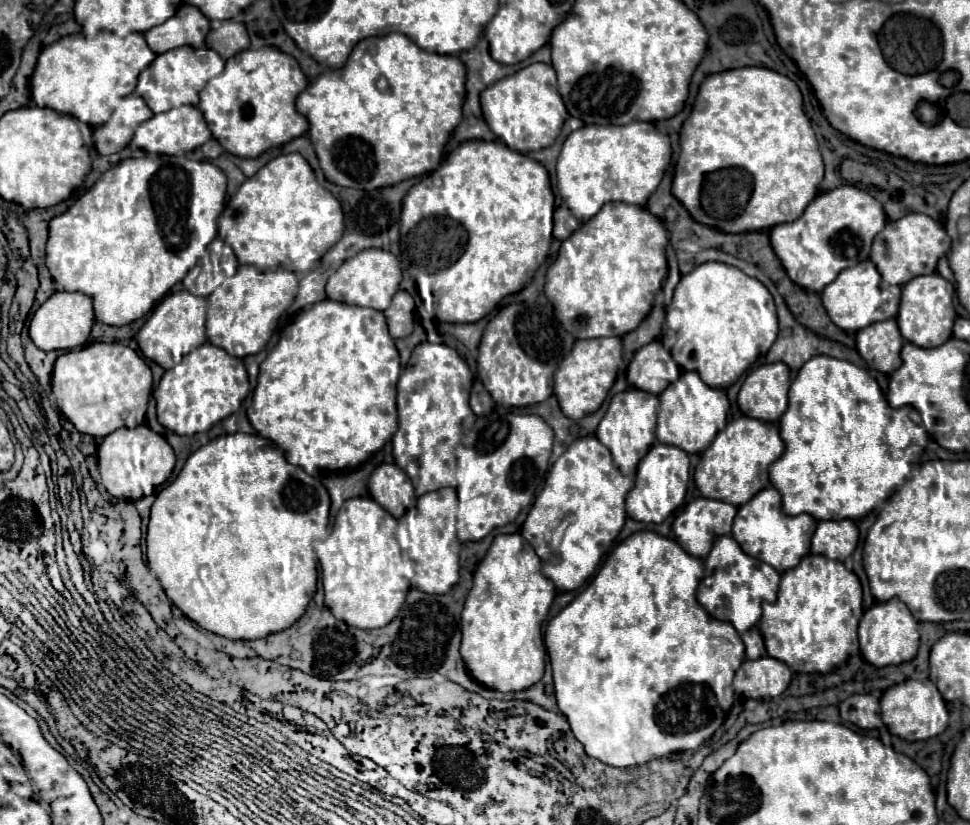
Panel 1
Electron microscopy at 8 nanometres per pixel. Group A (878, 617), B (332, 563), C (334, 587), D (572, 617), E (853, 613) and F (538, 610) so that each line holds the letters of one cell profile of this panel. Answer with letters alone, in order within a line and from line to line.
A
B C
D
E
F

